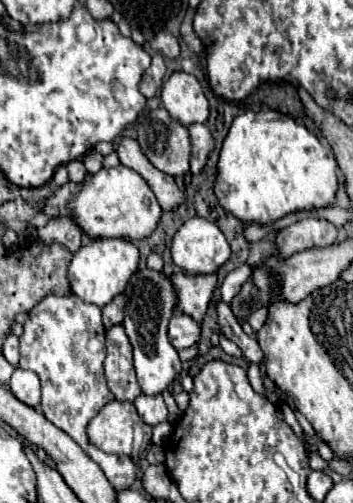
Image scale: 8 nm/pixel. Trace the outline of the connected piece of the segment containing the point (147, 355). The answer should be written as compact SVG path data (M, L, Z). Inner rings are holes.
M140 267L130 277L124 295L126 295L126 309L124 309L122 327L126 329L126 335L134 349L134 369L138 375L138 383L142 387L142 393L148 395L162 393L164 389L170 387L170 383L182 369L178 351L172 347L168 339L168 321L178 309L178 295L174 283L162 271Z

